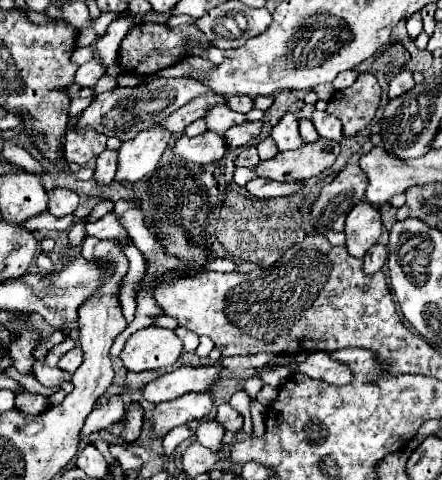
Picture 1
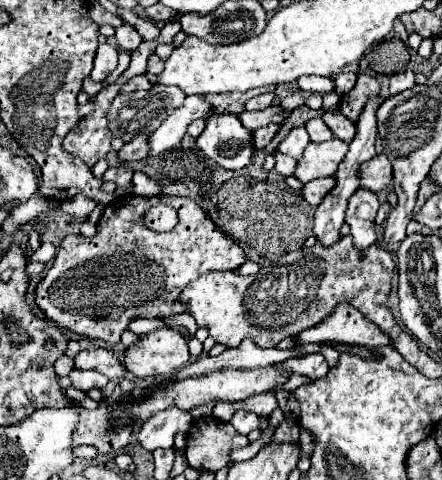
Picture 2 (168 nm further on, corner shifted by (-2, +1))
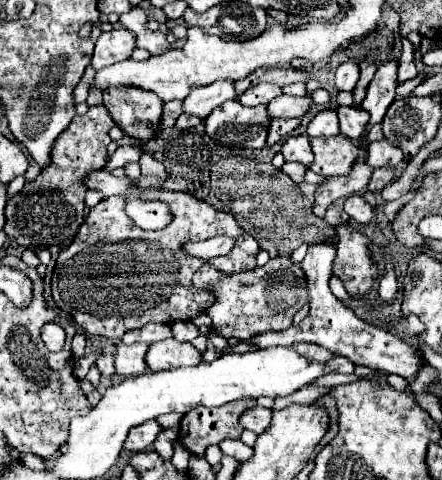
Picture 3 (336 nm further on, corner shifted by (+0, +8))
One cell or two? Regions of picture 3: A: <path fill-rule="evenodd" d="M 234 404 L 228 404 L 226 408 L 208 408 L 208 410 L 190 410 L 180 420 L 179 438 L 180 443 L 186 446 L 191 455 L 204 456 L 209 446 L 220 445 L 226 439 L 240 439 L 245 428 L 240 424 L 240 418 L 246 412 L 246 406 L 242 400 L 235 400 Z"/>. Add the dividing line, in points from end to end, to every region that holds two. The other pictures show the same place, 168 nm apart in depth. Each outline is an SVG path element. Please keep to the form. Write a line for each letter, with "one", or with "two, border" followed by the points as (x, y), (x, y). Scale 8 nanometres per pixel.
A: one

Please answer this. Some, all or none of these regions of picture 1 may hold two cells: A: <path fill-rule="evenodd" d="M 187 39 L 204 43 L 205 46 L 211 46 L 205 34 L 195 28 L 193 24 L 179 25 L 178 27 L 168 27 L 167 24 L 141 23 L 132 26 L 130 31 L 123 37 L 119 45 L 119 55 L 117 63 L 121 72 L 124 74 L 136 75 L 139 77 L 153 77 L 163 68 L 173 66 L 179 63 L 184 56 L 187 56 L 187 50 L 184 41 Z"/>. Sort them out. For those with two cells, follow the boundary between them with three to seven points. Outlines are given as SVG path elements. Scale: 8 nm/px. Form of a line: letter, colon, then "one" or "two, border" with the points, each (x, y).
A: one

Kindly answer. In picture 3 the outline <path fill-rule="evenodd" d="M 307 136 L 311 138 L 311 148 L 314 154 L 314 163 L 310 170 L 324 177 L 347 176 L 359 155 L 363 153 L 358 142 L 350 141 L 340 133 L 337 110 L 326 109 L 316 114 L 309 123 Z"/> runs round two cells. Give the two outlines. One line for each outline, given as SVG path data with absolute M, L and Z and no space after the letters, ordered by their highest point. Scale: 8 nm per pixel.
M326 109L316 114L309 123L307 136L315 137L334 137L339 136L339 118L337 110Z
M339 134L334 137L311 138L314 163L310 170L324 177L347 176L359 155L363 153L358 142Z

